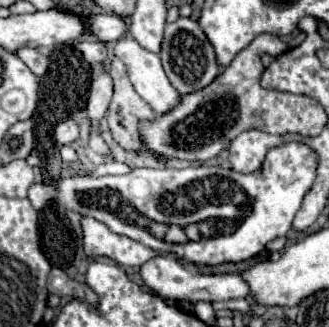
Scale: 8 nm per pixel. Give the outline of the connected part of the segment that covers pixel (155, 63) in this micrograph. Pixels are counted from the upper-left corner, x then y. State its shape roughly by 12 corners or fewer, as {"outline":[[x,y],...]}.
{"outline":[[123,37],[115,55],[127,65],[135,91],[165,115],[181,95],[159,55]]}

